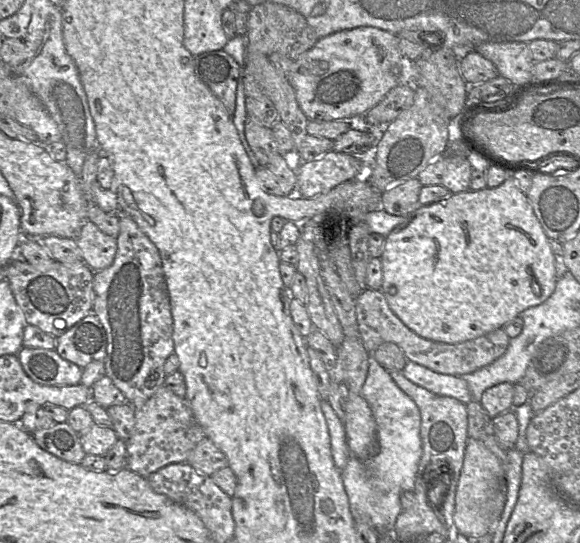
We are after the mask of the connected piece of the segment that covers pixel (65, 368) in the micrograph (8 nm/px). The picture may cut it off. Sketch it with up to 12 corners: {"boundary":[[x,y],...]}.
{"boundary":[[22,347],[24,372],[42,386],[80,384],[79,366],[56,351]]}

